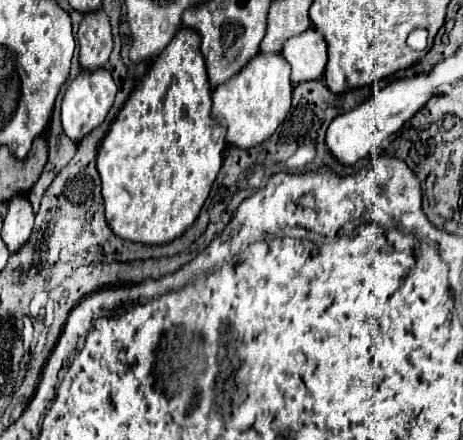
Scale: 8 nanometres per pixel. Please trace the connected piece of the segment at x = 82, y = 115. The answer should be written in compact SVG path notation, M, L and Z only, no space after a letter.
M100 68L100 70L82 70L68 86L64 98L62 98L62 128L64 134L78 142L80 138L84 138L86 134L90 134L96 126L100 126L108 114L108 110L114 104L114 96L116 96L116 82L112 78L112 72L108 68Z

